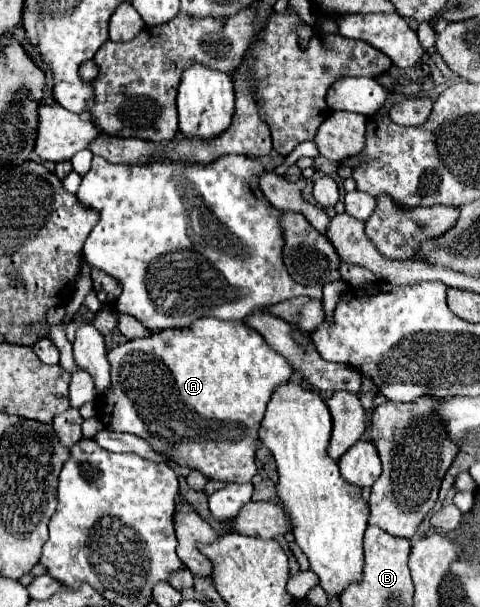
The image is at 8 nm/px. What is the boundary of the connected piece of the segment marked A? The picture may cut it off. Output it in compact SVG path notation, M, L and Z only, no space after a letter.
M216 317L193 320L189 328L183 327L183 330L181 330L181 328L175 328L175 330L169 330L169 328L167 328L167 330L156 332L154 335L149 334L149 336L143 336L143 338L129 340L129 342L125 342L125 344L109 350L109 352L107 352L107 360L109 360L109 364L111 364L111 386L103 392L101 400L97 400L97 412L99 412L97 416L99 416L99 420L103 422L103 426L105 426L107 430L113 430L113 432L129 432L129 434L135 434L135 436L147 440L157 454L165 453L169 443L175 443L172 447L179 450L183 457L188 456L189 451L191 451L189 448L190 442L187 438L194 438L201 434L202 429L209 429L209 421L212 418L222 421L221 427L230 423L233 427L245 429L245 435L249 436L251 434L251 427L247 426L248 418L250 416L252 417L254 412L255 416L260 417L260 422L255 423L261 424L263 414L265 414L265 406L267 406L269 398L273 396L275 388L281 386L281 384L291 382L293 372L295 372L293 366L287 362L287 358L285 358L283 354L279 354L277 350L273 350L273 348L267 344L267 340L265 340L257 330L251 330L245 322L223 322L223 320L219 321L219 319L216 319Z

